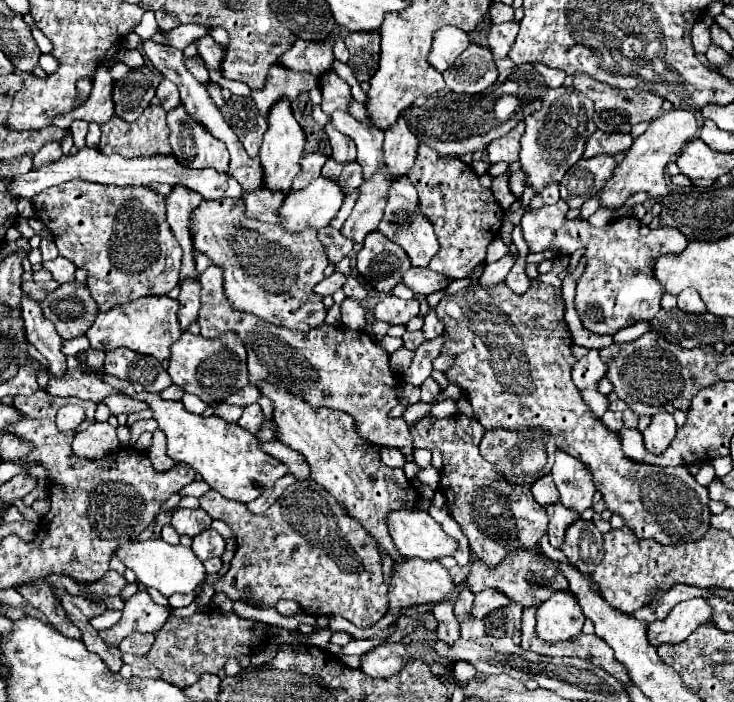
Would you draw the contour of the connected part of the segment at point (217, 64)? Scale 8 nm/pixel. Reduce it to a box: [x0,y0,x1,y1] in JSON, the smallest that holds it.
[198,36,224,70]

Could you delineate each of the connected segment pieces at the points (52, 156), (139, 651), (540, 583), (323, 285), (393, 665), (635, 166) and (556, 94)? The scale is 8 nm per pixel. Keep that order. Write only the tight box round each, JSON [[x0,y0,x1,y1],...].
[[32,142,62,168],[120,634,154,656],[468,548,568,606],[314,272,346,296],[360,644,410,678],[600,108,698,208],[520,90,596,192]]

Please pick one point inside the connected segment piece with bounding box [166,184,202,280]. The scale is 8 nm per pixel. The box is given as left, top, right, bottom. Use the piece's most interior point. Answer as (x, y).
(181, 201)

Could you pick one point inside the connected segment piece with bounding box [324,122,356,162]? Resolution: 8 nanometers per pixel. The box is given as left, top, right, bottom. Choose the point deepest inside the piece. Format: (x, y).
(342, 149)

